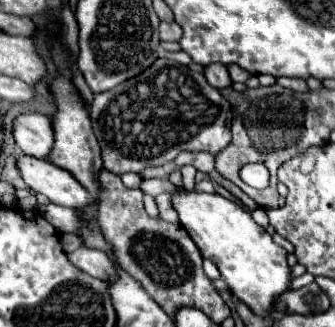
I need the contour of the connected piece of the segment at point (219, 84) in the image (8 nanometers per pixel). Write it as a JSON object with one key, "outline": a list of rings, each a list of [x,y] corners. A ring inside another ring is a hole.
{"outline":[[[210,64],[210,66],[206,66],[204,68],[204,76],[216,88],[228,88],[228,86],[232,86],[232,80],[228,76],[228,70],[222,64]]]}

